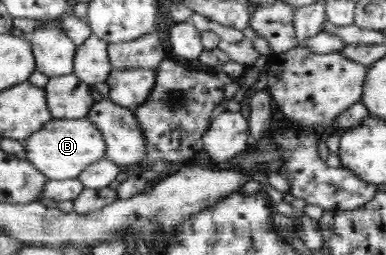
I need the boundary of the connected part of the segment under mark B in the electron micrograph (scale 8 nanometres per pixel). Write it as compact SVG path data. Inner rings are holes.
M87 117L51 119L40 131L24 140L25 159L50 180L79 178L79 175L99 159L104 159L104 135Z

